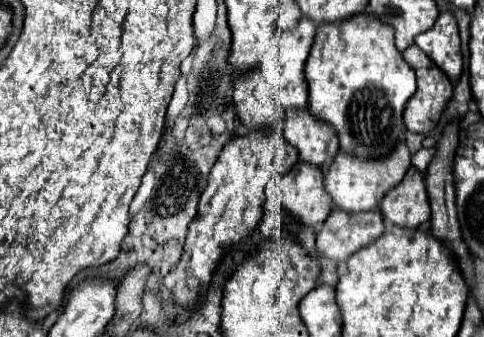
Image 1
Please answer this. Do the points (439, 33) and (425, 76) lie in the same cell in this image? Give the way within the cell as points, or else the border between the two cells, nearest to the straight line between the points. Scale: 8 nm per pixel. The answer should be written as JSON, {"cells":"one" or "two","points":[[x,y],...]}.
{"cells":"two","points":[[415,43],[454,84]]}

